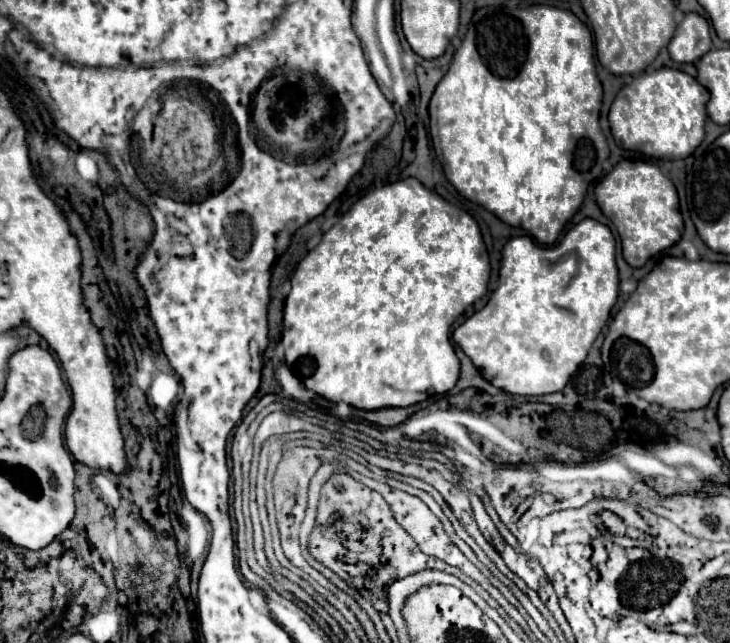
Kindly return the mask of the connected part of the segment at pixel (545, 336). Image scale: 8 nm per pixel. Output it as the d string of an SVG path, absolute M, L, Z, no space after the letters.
M583 219L575 225L575 243L565 237L559 245L551 247L543 247L527 235L513 237L503 247L499 287L481 311L471 315L453 331L453 339L473 361L473 365L483 371L483 377L495 387L513 395L555 393L567 385L569 377L585 361L593 341L609 319L617 295L619 277L615 265L615 239L607 225L595 219Z

